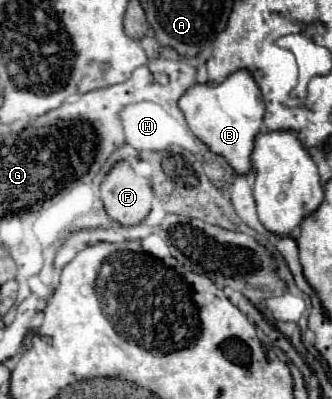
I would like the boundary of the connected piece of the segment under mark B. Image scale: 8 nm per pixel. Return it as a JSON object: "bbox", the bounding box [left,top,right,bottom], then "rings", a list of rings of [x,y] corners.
{"bbox":[180,70,264,176],"rings":[[[246,70],[230,74],[222,84],[194,84],[180,98],[180,110],[186,116],[190,130],[208,146],[210,152],[228,160],[232,170],[240,176],[252,174],[254,140],[262,130],[264,98],[256,82]]]}

